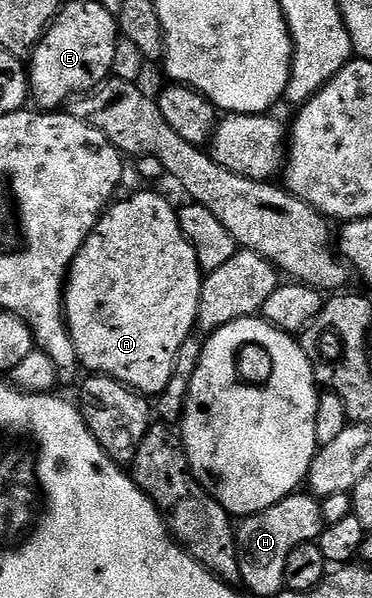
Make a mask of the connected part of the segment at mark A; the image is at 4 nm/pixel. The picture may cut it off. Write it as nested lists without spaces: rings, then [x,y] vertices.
[[[136,192],[119,200],[101,216],[68,267],[64,318],[80,364],[88,367],[89,373],[114,378],[145,398],[158,398],[166,390],[170,374],[174,374],[178,346],[197,327],[202,273],[198,258],[180,229],[177,209],[166,197],[156,192]]]

